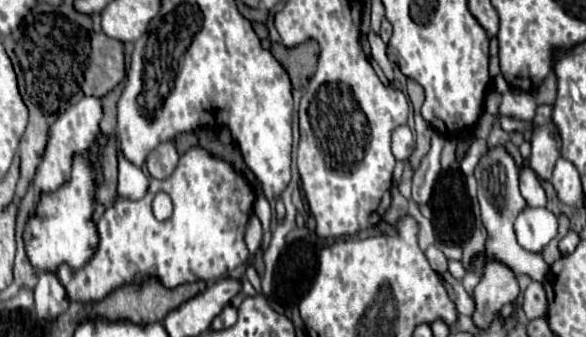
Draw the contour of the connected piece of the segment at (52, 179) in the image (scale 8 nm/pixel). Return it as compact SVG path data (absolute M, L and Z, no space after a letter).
M88 97L88 99L80 99L80 103L68 107L68 111L64 111L64 115L60 115L48 133L48 143L42 155L42 161L36 169L36 177L34 183L36 187L42 187L42 191L50 193L54 189L58 189L64 181L68 181L70 177L70 167L72 167L72 155L74 153L84 153L96 139L98 135L98 125L102 119L102 105L98 97Z

